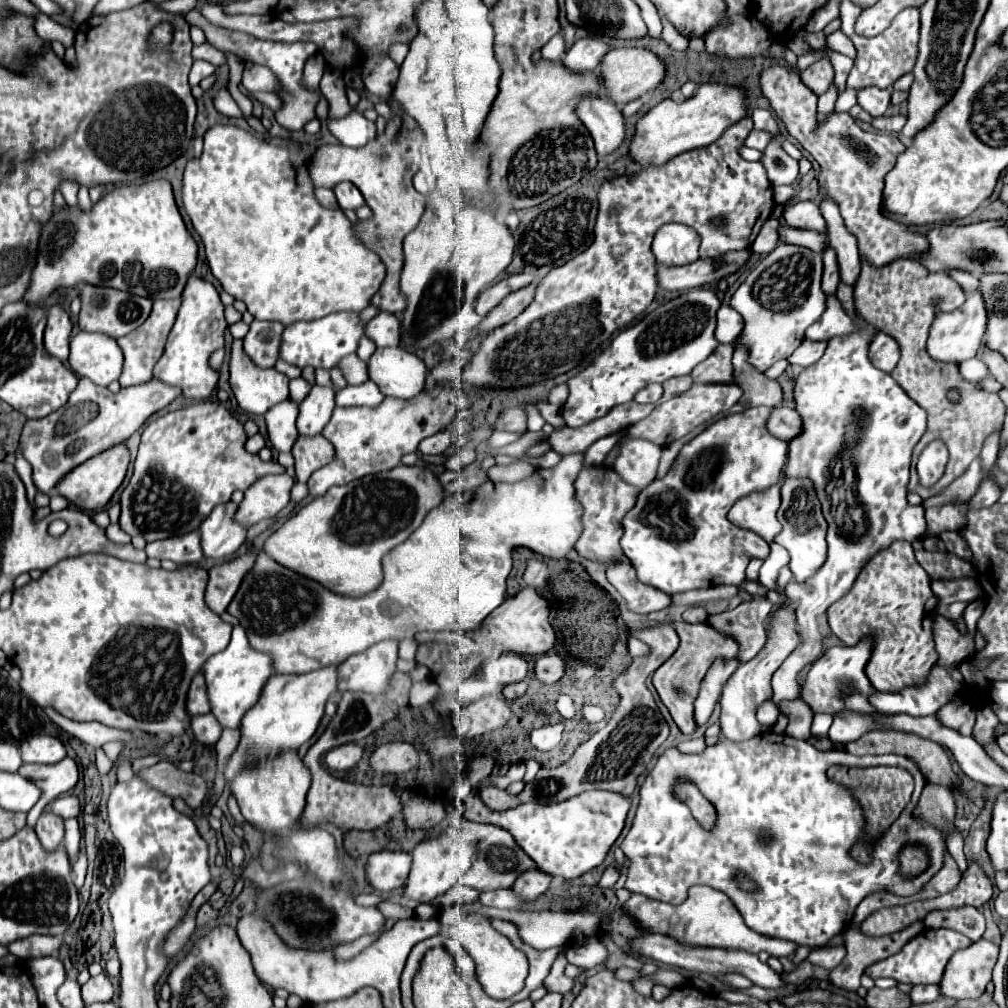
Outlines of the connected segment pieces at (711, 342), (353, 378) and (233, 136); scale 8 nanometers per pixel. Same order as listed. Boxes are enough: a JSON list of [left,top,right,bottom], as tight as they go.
[[561,289,721,427],[339,355,369,385],[183,125,387,325]]

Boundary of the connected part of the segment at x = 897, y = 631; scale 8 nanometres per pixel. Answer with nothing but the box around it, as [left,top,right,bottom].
[827,543,939,693]

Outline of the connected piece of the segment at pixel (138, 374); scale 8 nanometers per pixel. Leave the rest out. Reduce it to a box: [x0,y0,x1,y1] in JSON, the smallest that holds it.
[117,299,181,387]

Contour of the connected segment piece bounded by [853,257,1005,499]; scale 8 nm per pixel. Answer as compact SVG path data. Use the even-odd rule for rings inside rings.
M861 257L861 273L853 291L855 307L871 325L879 327L879 331L891 335L899 343L901 359L891 371L891 377L921 409L927 411L927 431L913 449L911 479L907 485L911 493L917 493L923 499L927 499L927 489L919 485L916 472L919 454L927 445L923 443L923 439L941 439L949 449L947 471L939 485L931 487L931 491L937 491L945 489L955 473L963 473L969 463L979 457L983 441L991 433L1001 431L1005 419L1005 403L997 393L981 389L979 383L965 381L955 363L939 363L937 359L931 359L931 355L927 355L927 331L935 321L935 297L941 297L941 303L937 307L939 311L955 311L965 303L963 289L945 273L929 273L925 267L911 259L895 259L895 263L889 263L887 267L871 267L871 263ZM951 387L961 389L961 403L947 401L947 391Z

